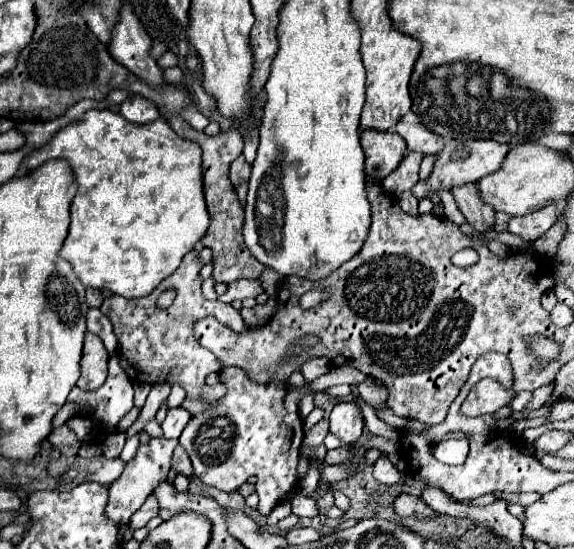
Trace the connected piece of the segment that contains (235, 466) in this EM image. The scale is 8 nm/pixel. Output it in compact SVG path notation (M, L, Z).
M233 366L221 372L221 382L227 384L227 394L221 398L221 402L215 408L193 416L193 420L187 424L185 432L181 434L179 444L187 450L193 462L195 476L207 486L215 486L219 490L237 490L249 476L257 476L256 492L259 497L257 510L263 516L268 516L285 498L287 490L291 490L297 482L295 470L303 442L303 420L299 418L299 408L297 408L299 390L287 382L255 384L245 376L243 370Z

